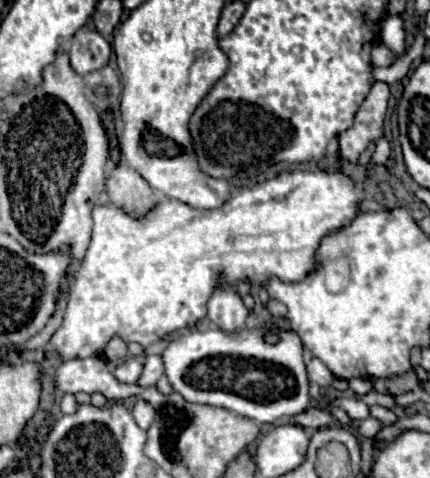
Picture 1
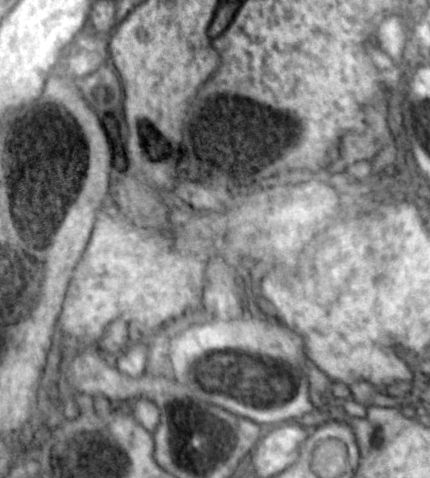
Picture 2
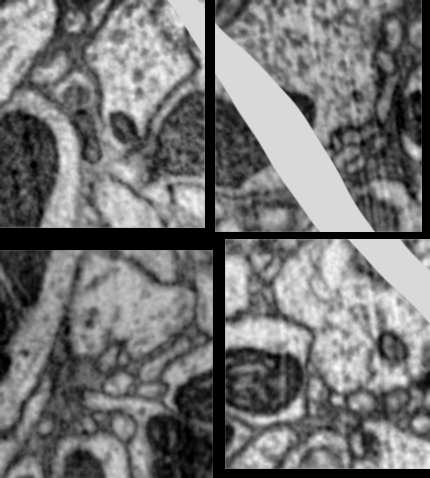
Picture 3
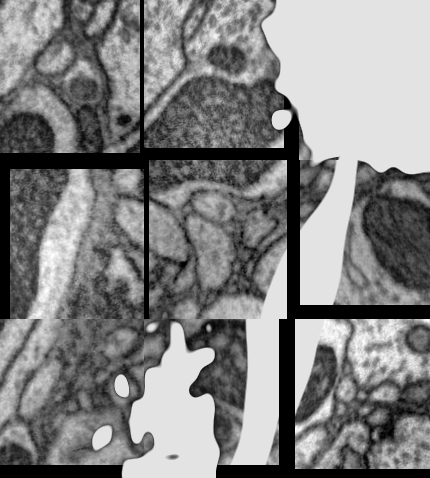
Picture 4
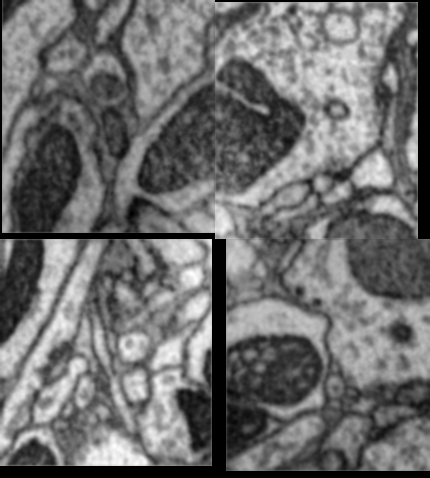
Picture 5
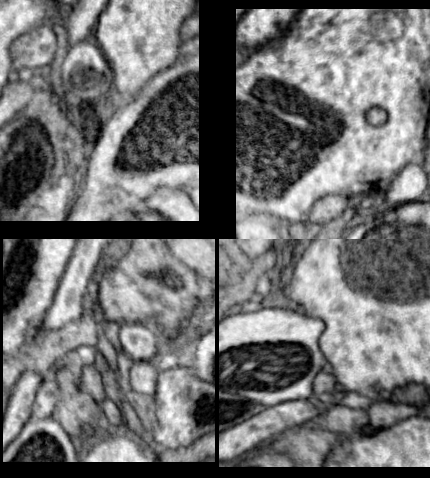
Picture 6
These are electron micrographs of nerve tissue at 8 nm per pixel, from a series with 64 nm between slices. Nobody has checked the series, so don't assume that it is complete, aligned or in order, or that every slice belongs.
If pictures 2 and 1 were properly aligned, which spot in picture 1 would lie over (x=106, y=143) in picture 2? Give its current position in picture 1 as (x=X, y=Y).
(x=103, y=138)

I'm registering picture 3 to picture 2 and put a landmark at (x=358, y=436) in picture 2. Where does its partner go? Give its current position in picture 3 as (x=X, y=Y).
(x=351, y=447)

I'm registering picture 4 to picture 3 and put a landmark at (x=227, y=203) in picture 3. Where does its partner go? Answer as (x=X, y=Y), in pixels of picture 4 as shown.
(x=236, y=198)

